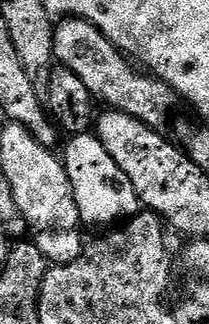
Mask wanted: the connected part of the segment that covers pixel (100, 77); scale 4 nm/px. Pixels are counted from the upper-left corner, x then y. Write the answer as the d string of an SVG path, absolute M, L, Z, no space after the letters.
M71 16L58 20L53 31L53 55L83 79L87 91L100 104L102 101L102 106L118 109L158 131L166 128L164 125L173 113L173 104L179 101L173 88L159 77L136 73L129 66L130 58L116 49L90 21Z

